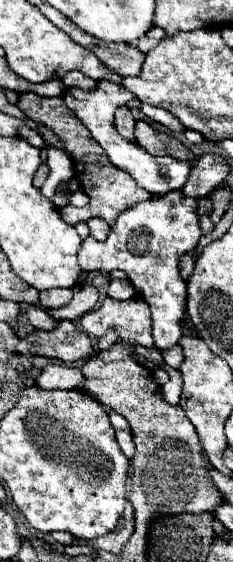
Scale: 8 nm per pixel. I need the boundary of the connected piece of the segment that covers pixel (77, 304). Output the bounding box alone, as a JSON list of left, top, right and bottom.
[49,283,99,321]

